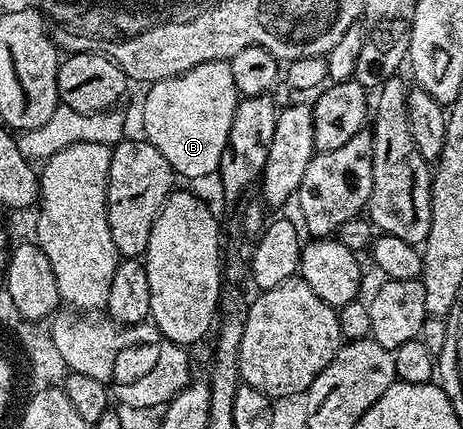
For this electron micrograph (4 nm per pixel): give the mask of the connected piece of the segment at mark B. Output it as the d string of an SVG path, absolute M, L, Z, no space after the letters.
M228 60L205 62L185 75L152 84L143 103L143 135L163 154L181 178L214 176L229 143L231 121L239 102Z

